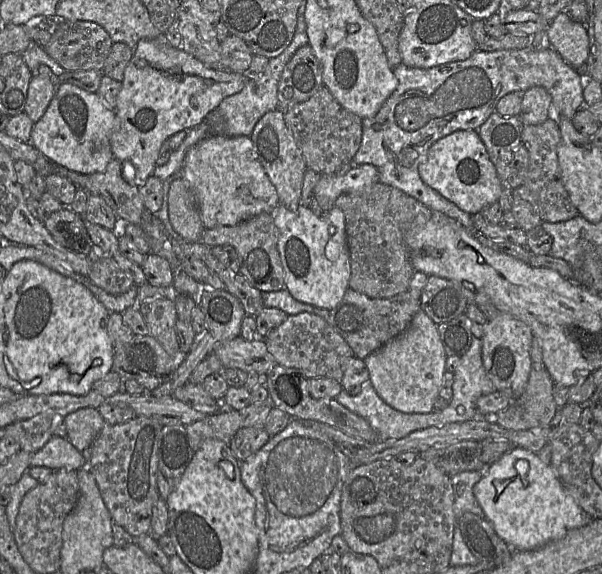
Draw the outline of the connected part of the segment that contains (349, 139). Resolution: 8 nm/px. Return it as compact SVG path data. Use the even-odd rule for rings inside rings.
M325 86L322 87L318 92L316 92L311 98L309 98L307 101L299 103L294 105L293 107L289 108L288 110L283 112L284 119L292 131L292 134L294 136L294 139L302 153L302 156L304 158L304 161L306 162L306 165L309 169L312 169L316 173L319 173L321 175L325 174L334 174L336 173L337 169L340 169L341 166L345 166L346 164L352 164L354 163L353 158L355 154L357 153L361 141L362 141L362 118L357 116L355 113L345 109L343 106L339 104L339 102L334 98L334 96L331 94L331 92L326 88Z

